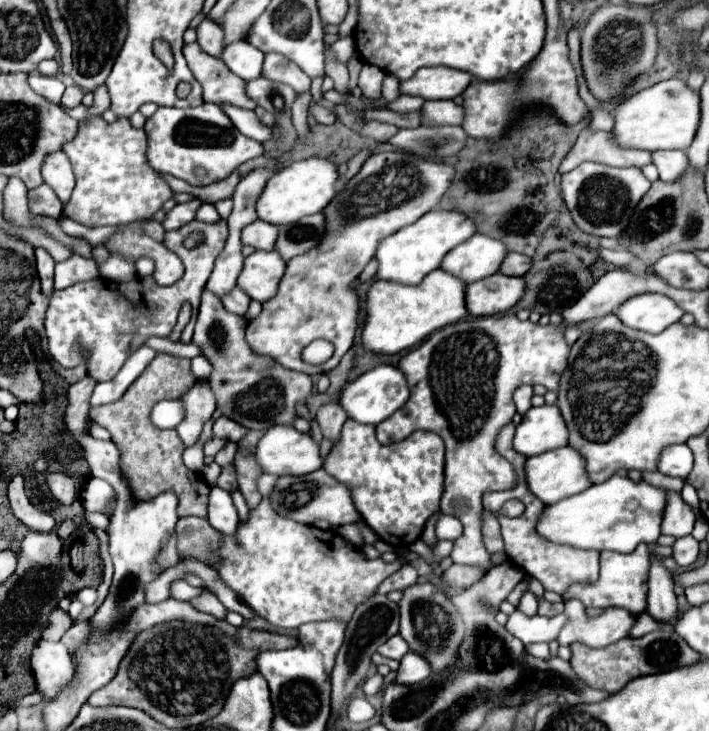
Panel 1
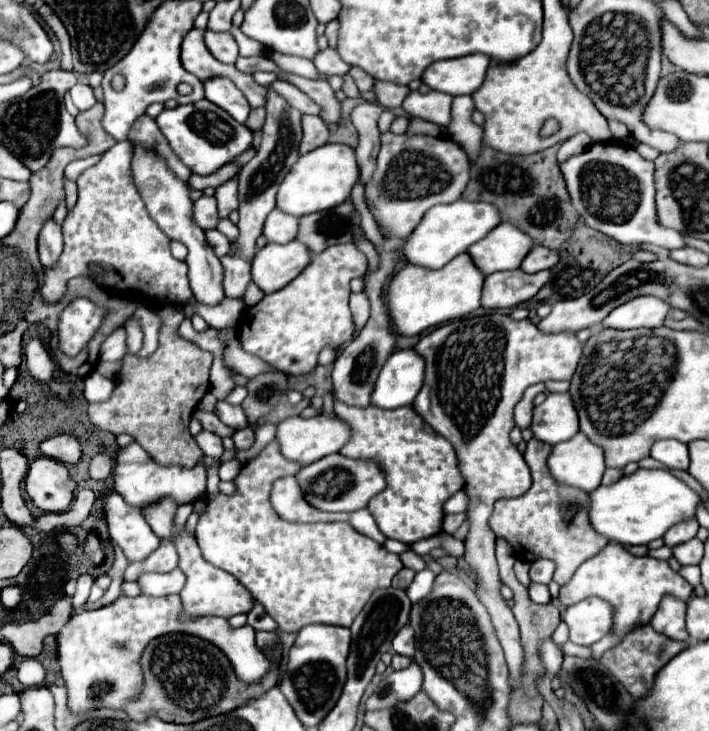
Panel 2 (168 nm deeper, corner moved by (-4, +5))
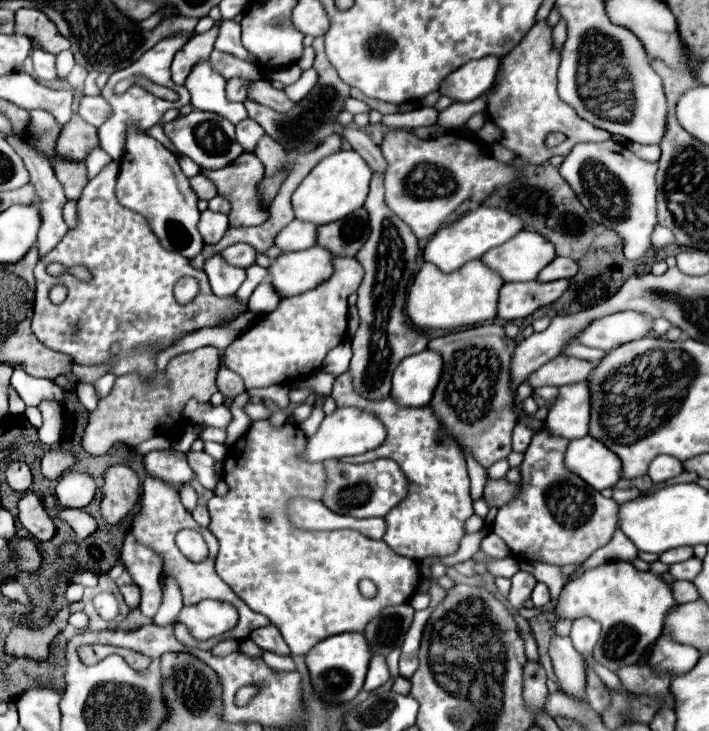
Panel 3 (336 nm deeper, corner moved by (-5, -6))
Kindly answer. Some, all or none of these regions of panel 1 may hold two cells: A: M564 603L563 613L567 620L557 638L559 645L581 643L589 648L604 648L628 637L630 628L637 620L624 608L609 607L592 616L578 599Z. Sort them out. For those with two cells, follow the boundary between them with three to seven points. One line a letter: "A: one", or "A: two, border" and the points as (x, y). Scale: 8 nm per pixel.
A: one

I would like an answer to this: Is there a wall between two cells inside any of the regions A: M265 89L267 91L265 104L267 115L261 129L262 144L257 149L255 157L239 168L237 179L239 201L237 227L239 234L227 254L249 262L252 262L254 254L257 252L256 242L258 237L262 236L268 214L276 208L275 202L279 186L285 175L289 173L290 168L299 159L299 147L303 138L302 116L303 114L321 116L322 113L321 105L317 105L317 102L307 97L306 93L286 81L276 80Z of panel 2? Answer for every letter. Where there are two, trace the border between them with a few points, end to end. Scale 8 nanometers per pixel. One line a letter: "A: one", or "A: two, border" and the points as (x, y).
A: two, border (272, 85), (290, 104), (303, 113)

